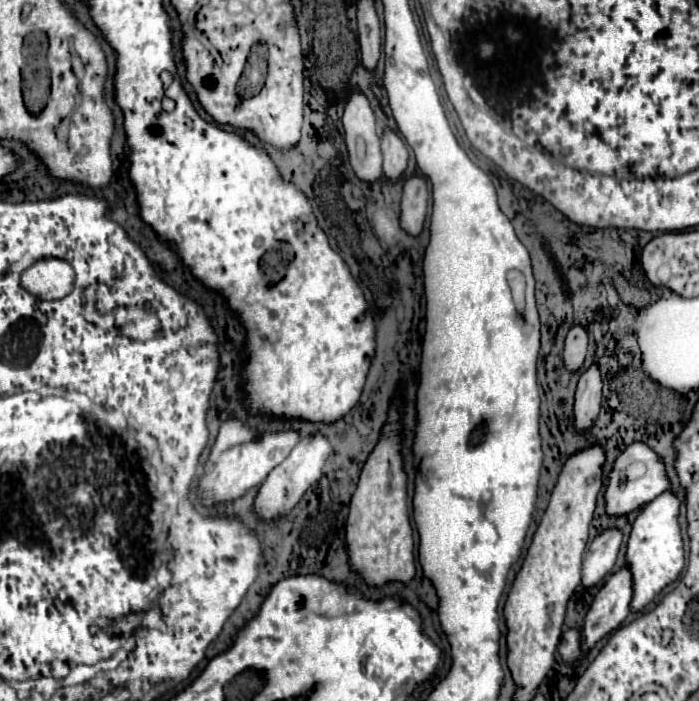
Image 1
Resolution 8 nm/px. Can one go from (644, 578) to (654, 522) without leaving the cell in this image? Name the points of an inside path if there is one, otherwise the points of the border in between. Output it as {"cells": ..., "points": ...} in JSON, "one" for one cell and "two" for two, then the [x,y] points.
{"cells":"one","points":[[646,578],[643,563],[654,542]]}

